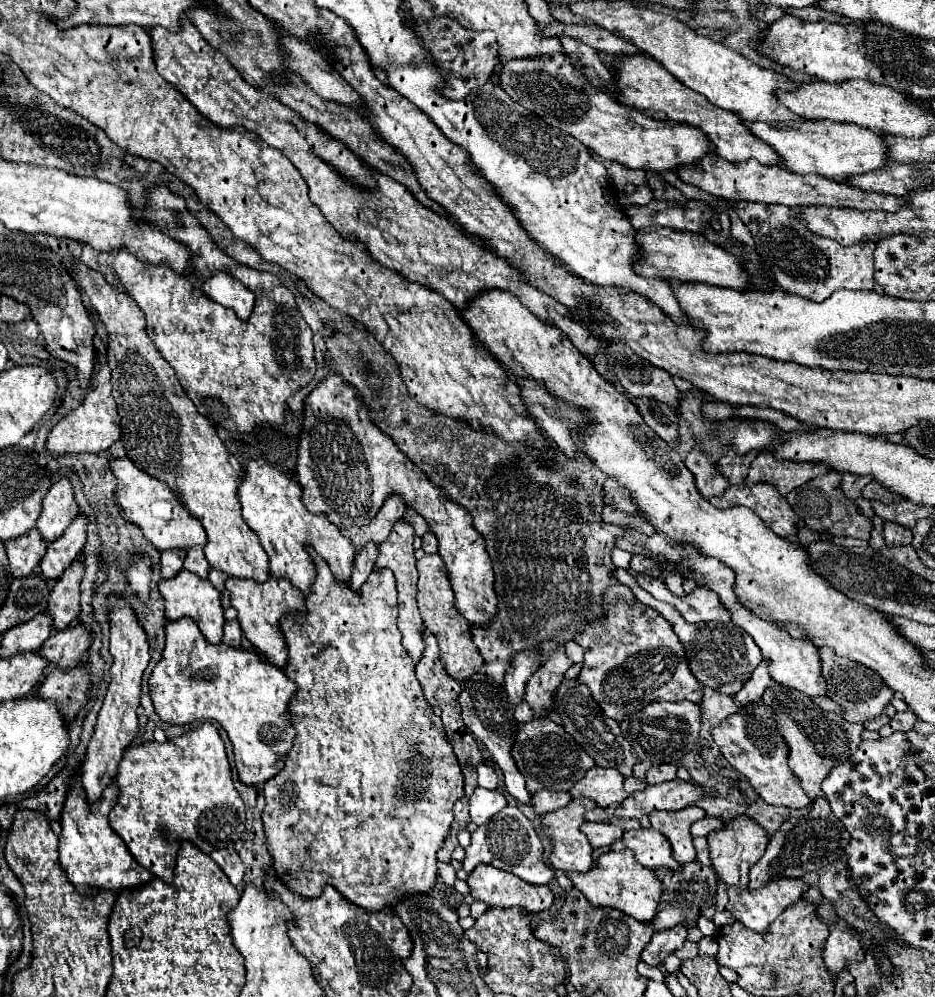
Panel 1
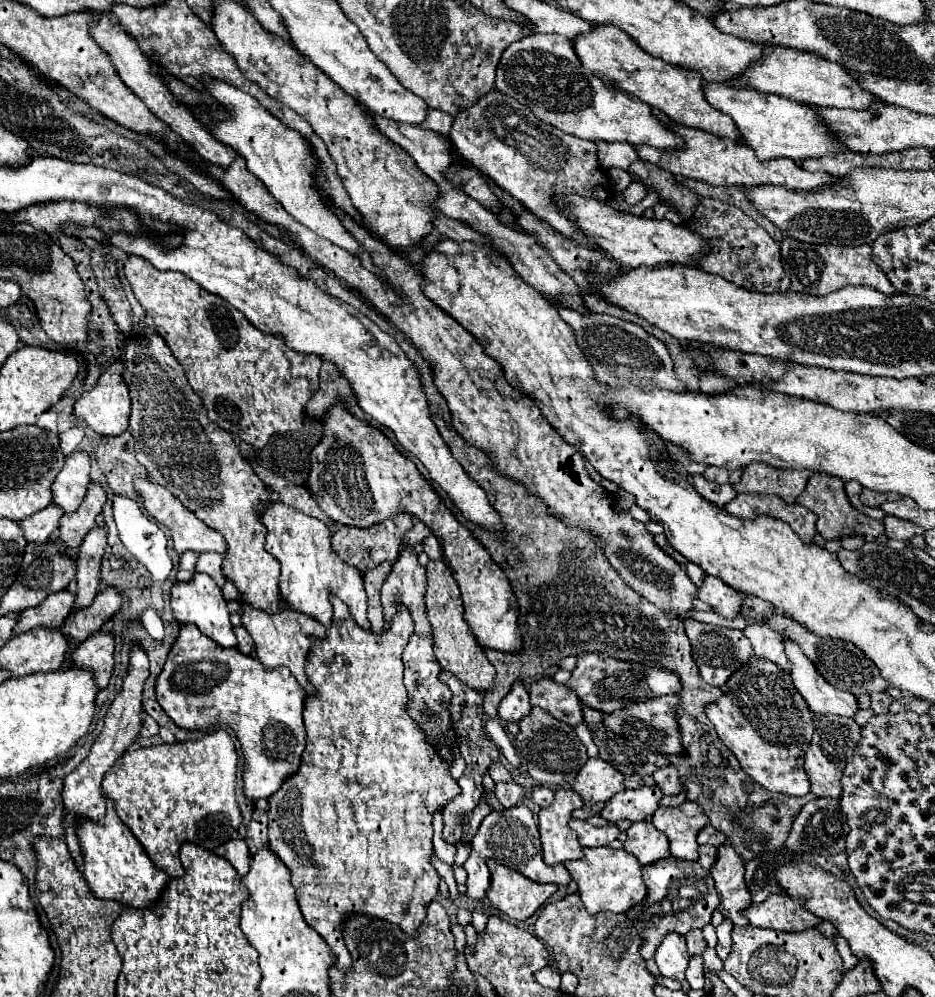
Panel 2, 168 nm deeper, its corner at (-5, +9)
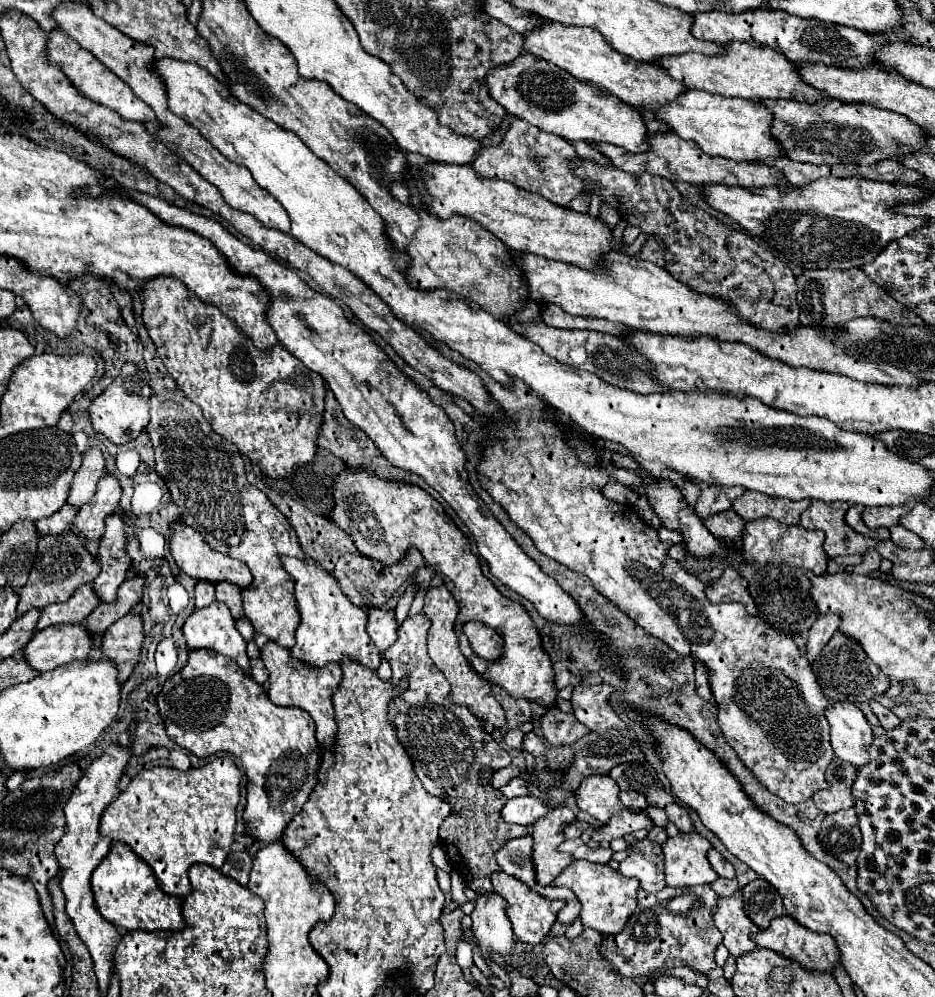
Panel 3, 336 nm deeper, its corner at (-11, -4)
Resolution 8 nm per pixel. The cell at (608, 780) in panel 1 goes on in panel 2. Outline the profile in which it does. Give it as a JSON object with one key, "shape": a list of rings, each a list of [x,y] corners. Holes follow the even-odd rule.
{"shape":[[[588,758],[578,772],[572,788],[582,796],[584,806],[592,806],[610,800],[610,796],[614,796],[616,792],[622,792],[622,782],[624,776],[616,772],[616,768],[606,764],[602,758]]]}

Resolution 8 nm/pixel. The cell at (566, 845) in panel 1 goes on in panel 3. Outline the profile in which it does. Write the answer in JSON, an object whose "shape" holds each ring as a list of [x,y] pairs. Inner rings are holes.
{"shape":[[[566,805],[550,809],[540,821],[534,823],[534,865],[536,881],[550,885],[572,863],[570,853],[560,853],[558,845],[564,841],[564,827],[576,819],[574,811]]]}

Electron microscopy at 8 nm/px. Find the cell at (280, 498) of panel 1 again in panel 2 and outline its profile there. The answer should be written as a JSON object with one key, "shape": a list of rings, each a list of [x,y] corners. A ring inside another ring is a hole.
{"shape":[[[278,500],[262,512],[262,520],[268,528],[264,548],[282,564],[280,594],[290,610],[306,614],[328,628],[332,624],[330,594],[334,594],[348,606],[356,624],[362,630],[370,630],[370,622],[366,618],[366,592],[362,586],[362,574],[358,568],[350,568],[350,564],[334,556],[334,550],[330,548],[330,530],[326,524],[302,512],[294,512],[294,508],[286,508]]]}

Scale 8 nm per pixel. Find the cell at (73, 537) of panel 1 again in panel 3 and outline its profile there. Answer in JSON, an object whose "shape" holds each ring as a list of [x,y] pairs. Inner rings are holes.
{"shape":[[[104,475],[98,481],[98,491],[92,497],[88,505],[84,505],[78,515],[74,517],[74,527],[78,535],[82,535],[88,541],[98,541],[104,533],[104,519],[112,513],[116,513],[116,507],[120,503],[122,489],[116,481],[116,477]]]}

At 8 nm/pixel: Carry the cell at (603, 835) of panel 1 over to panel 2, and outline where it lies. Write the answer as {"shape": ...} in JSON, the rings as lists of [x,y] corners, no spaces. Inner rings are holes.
{"shape":[[[570,820],[570,828],[578,834],[578,840],[582,846],[608,846],[620,834],[616,826],[594,828],[584,820]]]}

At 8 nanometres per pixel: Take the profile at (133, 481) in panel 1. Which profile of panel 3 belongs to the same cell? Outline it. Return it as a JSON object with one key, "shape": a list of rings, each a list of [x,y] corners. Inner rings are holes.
{"shape":[[[176,521],[176,523],[170,525],[170,531],[172,531],[172,535],[170,535],[170,553],[172,553],[172,557],[176,559],[178,567],[180,567],[186,575],[190,575],[190,577],[194,577],[194,579],[206,579],[206,581],[212,581],[212,583],[226,579],[226,581],[236,583],[238,587],[248,587],[248,585],[252,583],[250,569],[248,569],[242,561],[232,559],[232,557],[228,557],[228,555],[224,555],[224,553],[218,553],[218,551],[214,551],[212,547],[208,547],[206,541],[204,541],[204,537],[202,537],[196,529],[188,527],[186,523]]]}

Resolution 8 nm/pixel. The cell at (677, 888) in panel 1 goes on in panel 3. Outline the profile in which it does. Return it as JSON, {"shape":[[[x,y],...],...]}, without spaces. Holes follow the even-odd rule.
{"shape":[[[696,885],[696,889],[666,887],[658,893],[644,893],[640,889],[638,909],[630,915],[622,933],[604,937],[602,955],[620,975],[632,979],[650,977],[658,969],[672,969],[682,965],[704,965],[694,969],[706,973],[716,967],[714,951],[722,941],[720,931],[716,935],[716,927],[712,923],[712,915],[716,913],[716,899],[718,895],[710,889],[710,885]]]}

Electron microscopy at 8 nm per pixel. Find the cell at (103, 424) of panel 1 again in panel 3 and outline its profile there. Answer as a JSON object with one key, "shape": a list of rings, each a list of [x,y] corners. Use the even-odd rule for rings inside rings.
{"shape":[[[126,363],[120,369],[120,375],[90,405],[90,421],[92,421],[94,431],[108,437],[114,445],[124,445],[136,439],[150,421],[148,399],[152,395],[152,389],[150,389],[148,379],[150,379],[148,371],[140,371],[136,365]]]}

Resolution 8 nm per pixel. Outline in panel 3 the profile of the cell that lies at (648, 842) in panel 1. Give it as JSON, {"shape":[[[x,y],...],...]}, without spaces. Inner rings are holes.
{"shape":[[[648,835],[636,845],[632,845],[630,855],[620,863],[618,871],[626,877],[638,879],[640,889],[648,893],[656,893],[666,887],[662,849],[656,841],[648,839]]]}

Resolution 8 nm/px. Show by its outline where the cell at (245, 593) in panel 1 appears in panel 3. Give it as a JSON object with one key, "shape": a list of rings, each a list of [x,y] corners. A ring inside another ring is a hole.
{"shape":[[[268,641],[260,649],[260,659],[264,661],[266,669],[270,671],[270,683],[268,683],[268,697],[276,705],[292,705],[308,711],[316,723],[316,737],[322,745],[332,745],[336,735],[336,723],[334,723],[334,709],[332,709],[332,693],[336,691],[342,669],[340,665],[326,665],[324,669],[312,669],[310,665],[304,665],[304,661],[292,661],[290,649],[284,649],[276,645],[274,641]]]}

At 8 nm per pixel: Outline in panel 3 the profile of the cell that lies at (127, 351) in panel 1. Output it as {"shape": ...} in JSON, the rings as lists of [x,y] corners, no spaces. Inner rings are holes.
{"shape":[[[180,389],[150,397],[150,423],[146,431],[154,449],[156,473],[166,483],[170,499],[178,505],[182,521],[202,533],[212,549],[244,561],[254,575],[252,585],[242,589],[244,615],[258,633],[290,649],[300,615],[292,597],[294,581],[282,569],[278,555],[304,557],[292,525],[260,489],[248,483],[236,445],[214,433],[200,407],[188,401]]]}

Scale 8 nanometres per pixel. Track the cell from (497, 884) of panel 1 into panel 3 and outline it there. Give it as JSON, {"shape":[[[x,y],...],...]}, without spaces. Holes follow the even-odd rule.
{"shape":[[[498,871],[498,873],[492,873],[490,875],[492,879],[492,885],[494,885],[494,891],[500,893],[506,901],[508,901],[508,917],[512,921],[512,929],[514,929],[514,935],[524,941],[524,943],[542,943],[546,933],[550,931],[552,923],[556,921],[556,915],[558,911],[564,907],[564,901],[552,901],[552,899],[546,899],[538,893],[534,893],[528,885],[524,885],[522,881],[518,881],[516,877],[510,877],[506,875],[504,871]]]}

